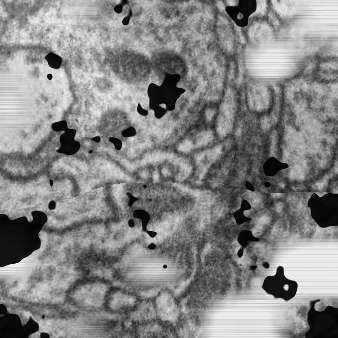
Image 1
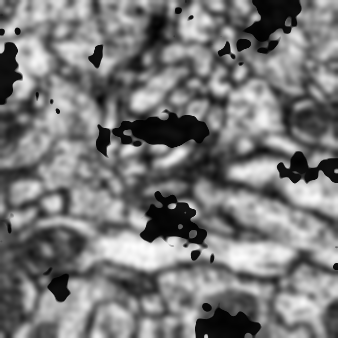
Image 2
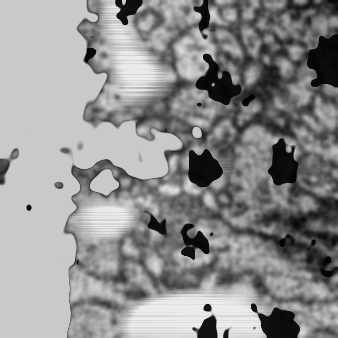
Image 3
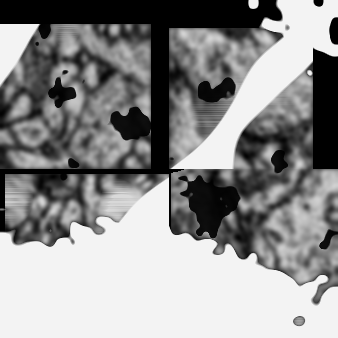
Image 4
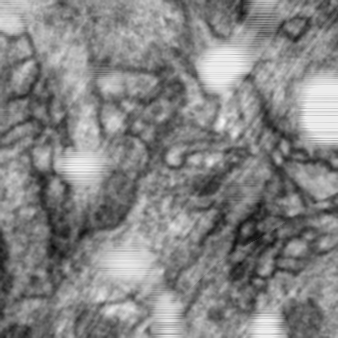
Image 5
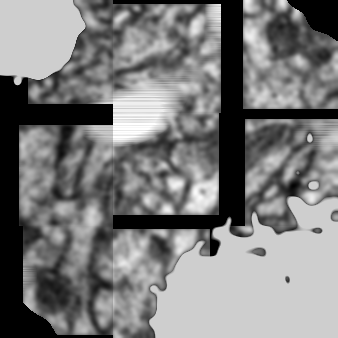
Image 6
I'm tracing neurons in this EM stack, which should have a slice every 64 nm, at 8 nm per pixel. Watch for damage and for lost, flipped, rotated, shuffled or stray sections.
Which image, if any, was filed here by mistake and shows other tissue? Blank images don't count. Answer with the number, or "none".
1

